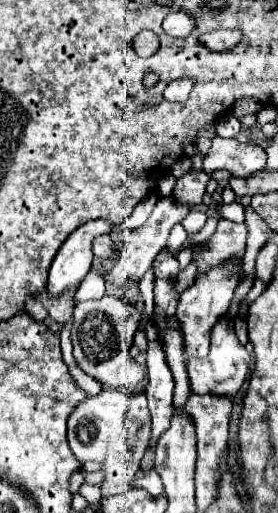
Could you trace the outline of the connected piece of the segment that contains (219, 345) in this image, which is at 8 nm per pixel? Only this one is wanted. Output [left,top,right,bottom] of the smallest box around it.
[187,319,251,395]

